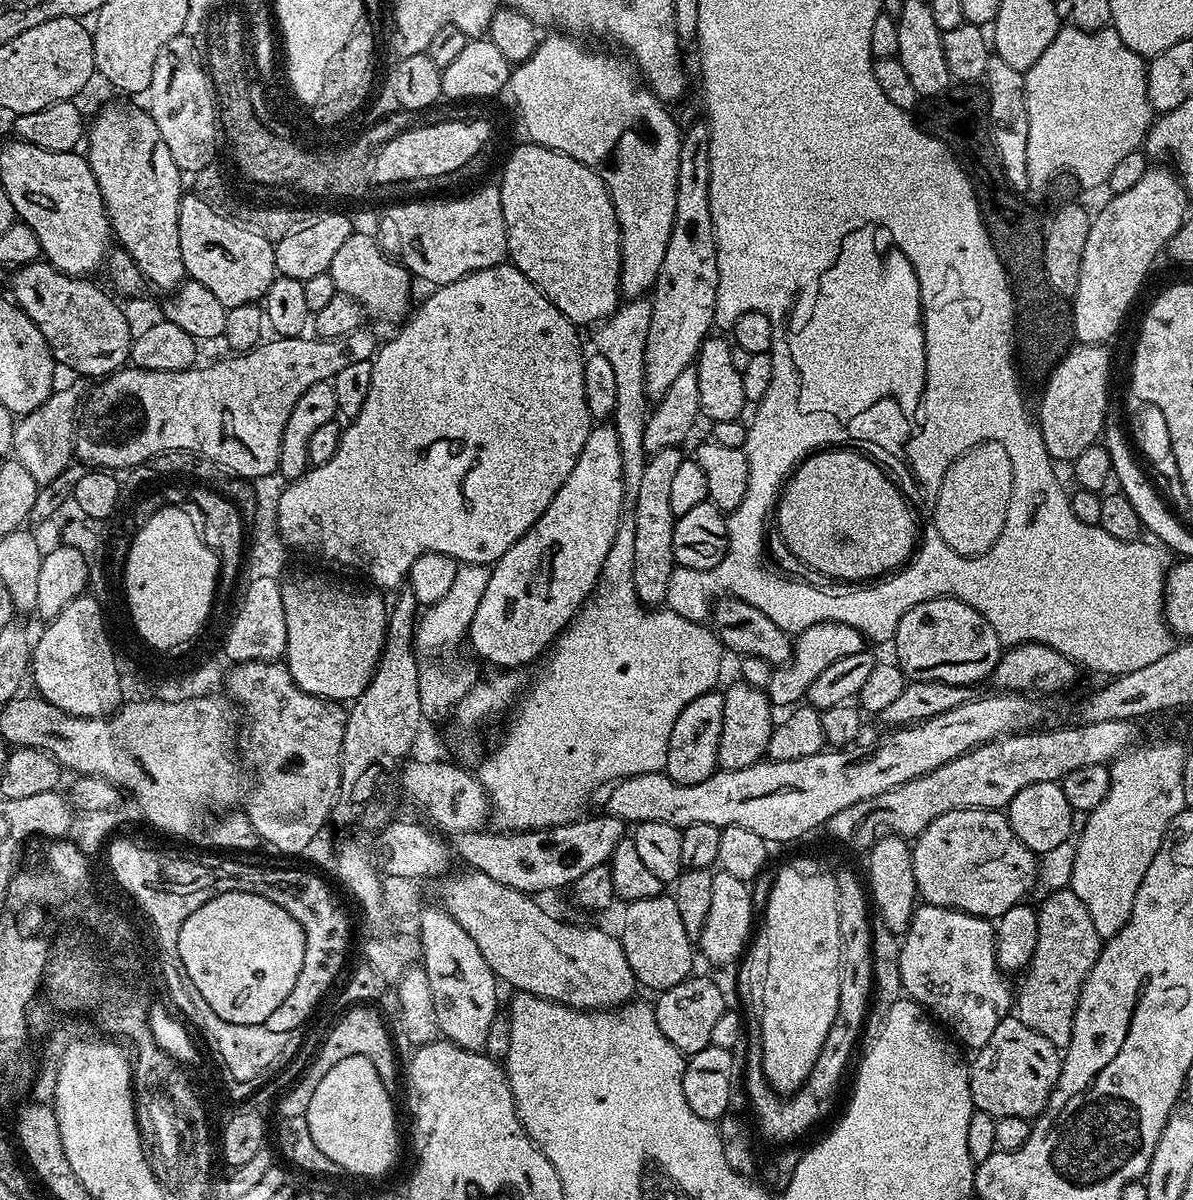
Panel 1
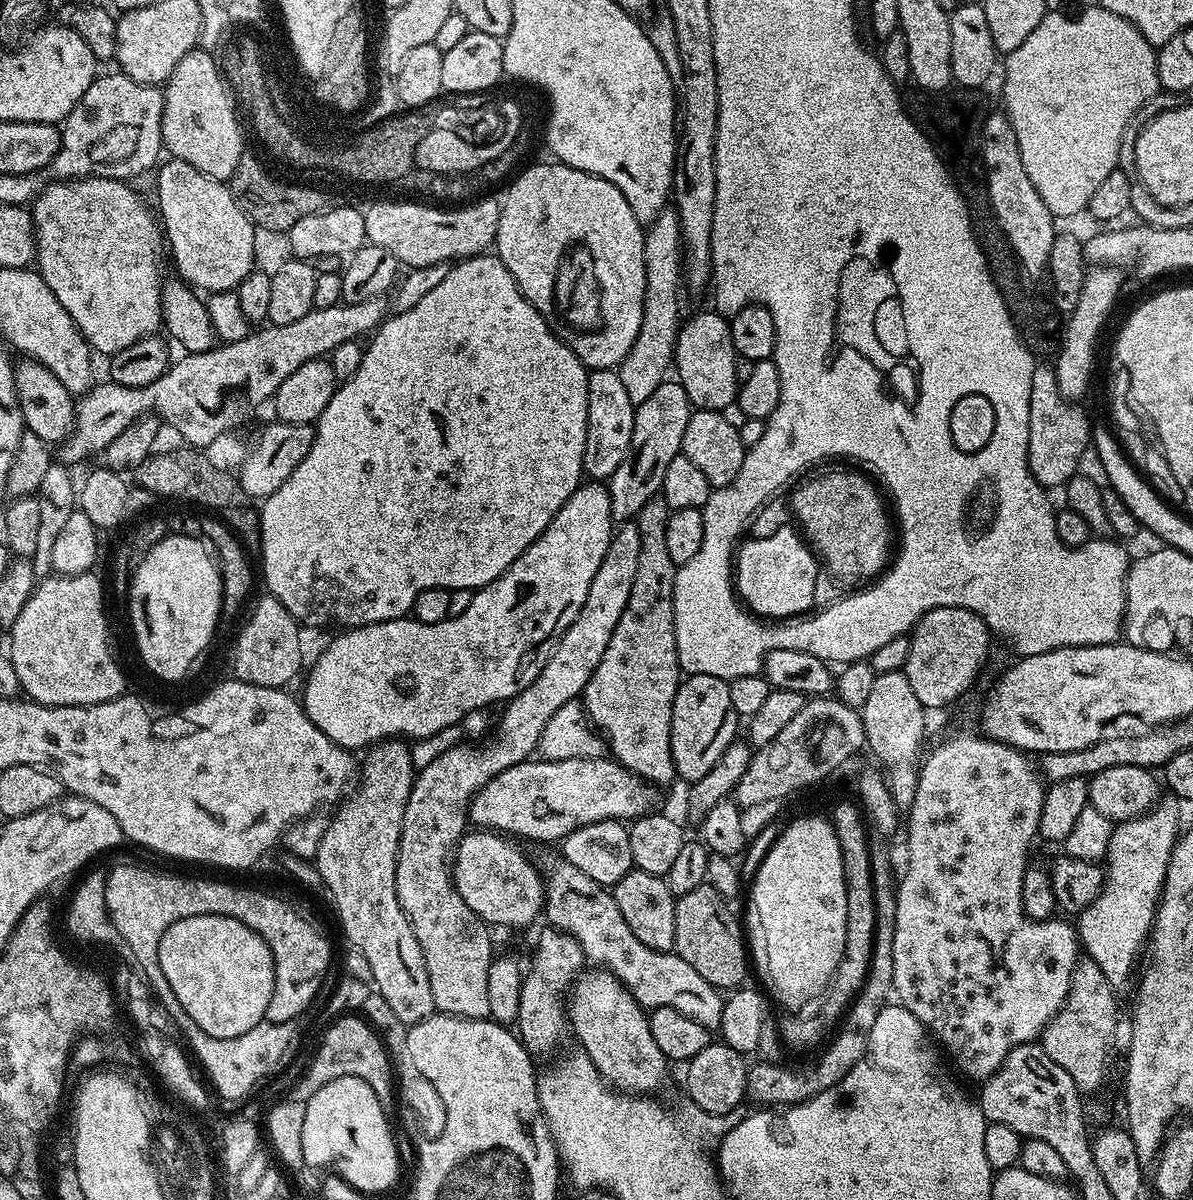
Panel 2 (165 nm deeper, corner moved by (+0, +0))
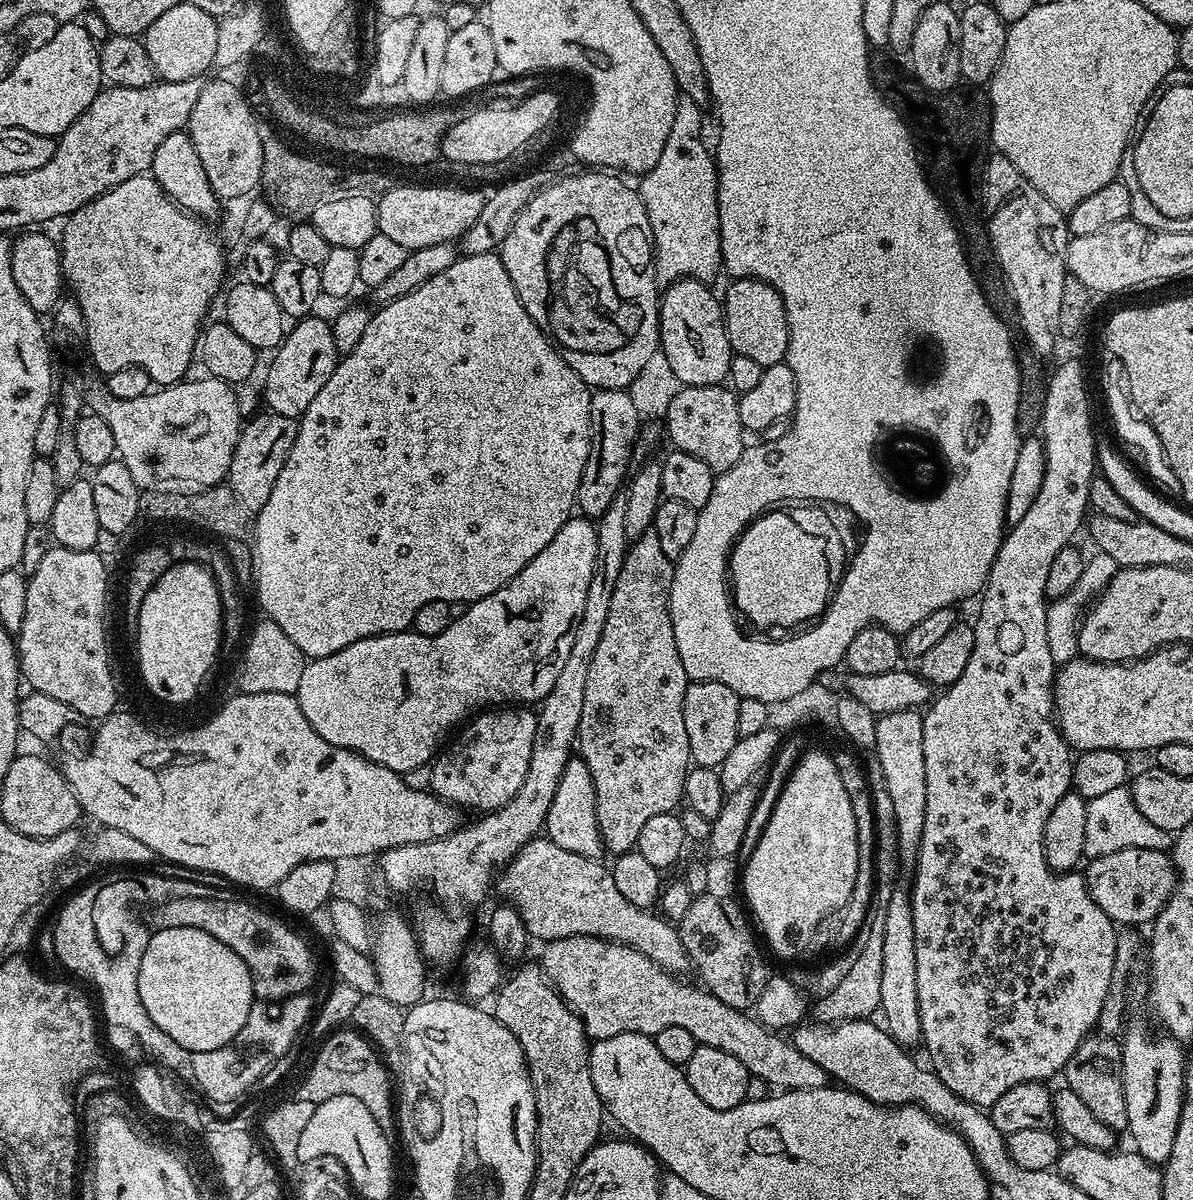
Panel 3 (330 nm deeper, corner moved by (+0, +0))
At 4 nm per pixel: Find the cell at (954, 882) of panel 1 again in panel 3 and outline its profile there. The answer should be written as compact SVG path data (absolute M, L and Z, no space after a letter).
M1138 848L1114 850L1114 854L1091 857L1087 864L1088 869L1083 869L1082 875L1092 900L1102 906L1104 913L1117 926L1151 925L1176 888L1176 867L1167 851Z

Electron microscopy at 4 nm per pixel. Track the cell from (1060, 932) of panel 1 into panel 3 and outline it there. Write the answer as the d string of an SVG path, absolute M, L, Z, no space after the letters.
M1103 1034L1089 1035L1078 1046L1078 1050L1074 1050L1070 1062L1063 1070L1062 1080L1067 1088L1078 1094L1078 1098L1082 1098L1082 1102L1086 1102L1086 1106L1090 1106L1090 1111L1100 1122L1106 1122L1106 1126L1117 1130L1127 1129L1126 1094L1120 1073L1120 1046L1115 1039Z

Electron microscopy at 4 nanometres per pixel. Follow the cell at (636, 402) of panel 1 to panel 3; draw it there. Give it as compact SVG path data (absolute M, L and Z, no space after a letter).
M677 95L674 110L674 126L670 126L670 138L662 146L662 155L649 172L639 177L638 191L642 206L646 206L646 218L652 227L652 246L656 265L657 285L667 286L676 280L702 280L712 282L722 272L722 246L718 226L718 174L710 144L704 141L704 116L702 106L694 98Z

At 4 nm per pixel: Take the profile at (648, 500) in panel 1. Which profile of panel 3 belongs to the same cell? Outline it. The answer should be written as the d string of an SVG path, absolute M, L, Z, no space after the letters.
M653 528L646 529L631 541L626 558L622 562L622 574L618 574L618 586L614 586L614 598L610 598L610 615L606 617L606 627L602 630L602 638L598 638L598 650L594 650L594 658L590 662L590 674L586 678L586 695L582 701L582 722L578 737L578 756L586 762L586 766L590 766L590 778L594 778L598 830L604 839L605 849L612 854L633 851L638 842L638 833L650 818L658 814L676 812L681 807L684 800L686 774L692 764L690 738L686 738L686 718L684 717L684 699L690 681L686 674L686 666L682 666L682 658L678 658L678 646L674 642L674 626L668 605L673 578L674 561L666 558L658 542L658 534Z

